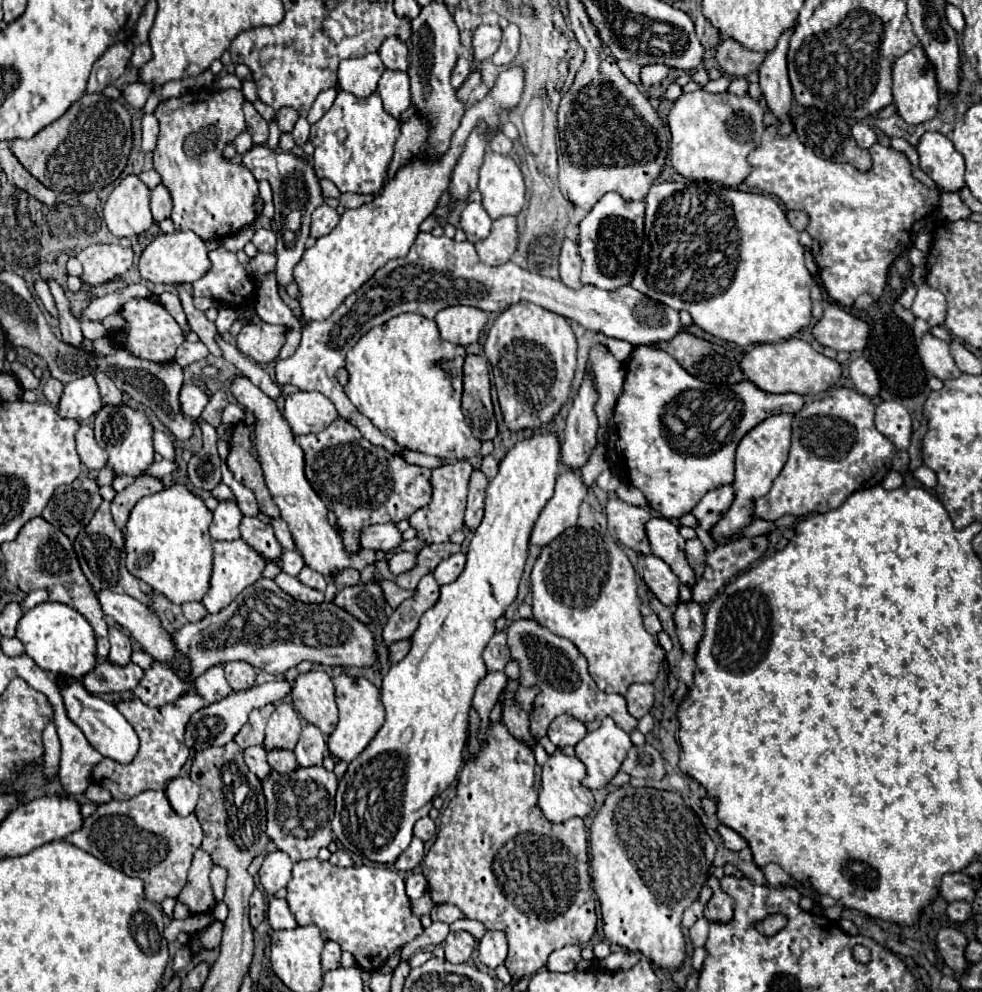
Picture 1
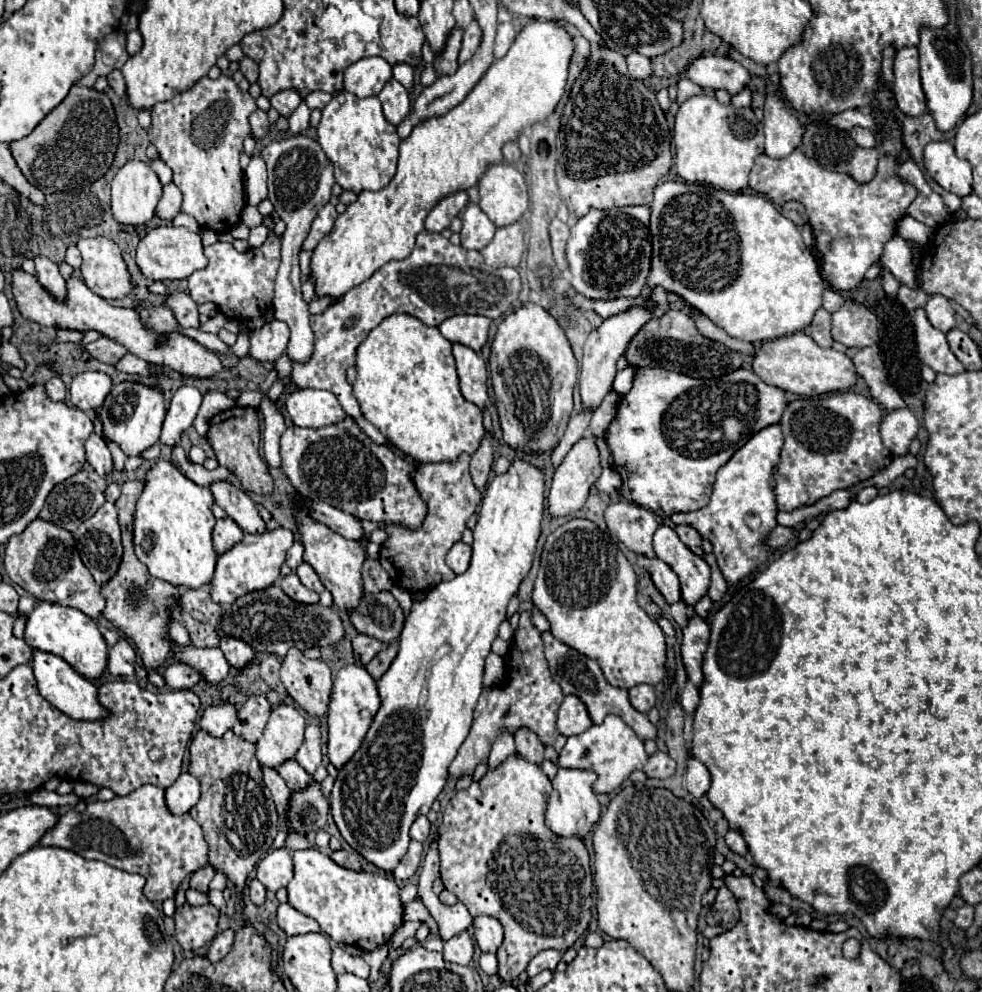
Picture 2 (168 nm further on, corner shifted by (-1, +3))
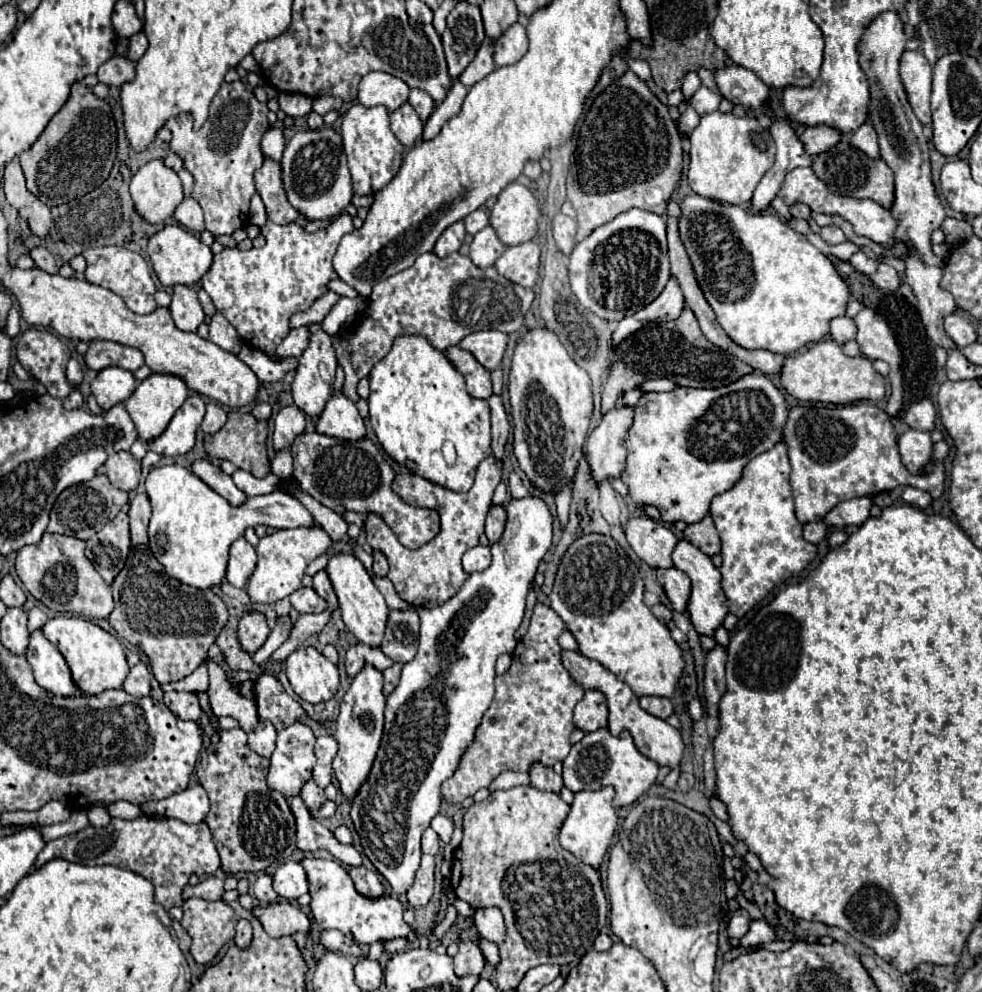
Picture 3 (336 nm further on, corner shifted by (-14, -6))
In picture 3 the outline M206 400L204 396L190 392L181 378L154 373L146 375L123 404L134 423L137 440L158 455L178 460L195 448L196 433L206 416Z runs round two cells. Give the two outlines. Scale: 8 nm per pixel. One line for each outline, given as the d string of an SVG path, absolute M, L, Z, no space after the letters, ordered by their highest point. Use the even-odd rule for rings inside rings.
M159 373L146 375L146 378L137 384L136 390L131 393L130 398L123 403L134 423L137 440L148 444L149 441L160 437L189 394L190 390L186 383L179 377Z
M190 392L162 435L149 441L149 449L158 455L174 457L176 460L190 454L196 445L196 433L206 416L206 400L204 396Z

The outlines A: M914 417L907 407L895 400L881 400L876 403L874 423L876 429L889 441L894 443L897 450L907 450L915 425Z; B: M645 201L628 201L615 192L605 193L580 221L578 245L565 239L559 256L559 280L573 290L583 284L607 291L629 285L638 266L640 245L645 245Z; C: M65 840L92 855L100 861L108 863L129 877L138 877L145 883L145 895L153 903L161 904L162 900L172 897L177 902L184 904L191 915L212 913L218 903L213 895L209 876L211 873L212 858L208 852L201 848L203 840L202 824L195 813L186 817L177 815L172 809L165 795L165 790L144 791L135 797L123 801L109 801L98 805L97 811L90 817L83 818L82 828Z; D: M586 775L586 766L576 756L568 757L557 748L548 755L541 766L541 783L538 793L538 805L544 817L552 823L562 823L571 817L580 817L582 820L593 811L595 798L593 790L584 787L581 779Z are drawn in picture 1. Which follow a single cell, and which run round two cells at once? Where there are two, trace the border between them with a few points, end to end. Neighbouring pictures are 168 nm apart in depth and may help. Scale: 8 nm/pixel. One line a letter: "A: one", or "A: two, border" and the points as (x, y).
A: one
B: two, border (578, 245), (577, 250), (582, 262), (580, 280), (583, 283)
C: two, border (200, 848), (191, 858), (186, 873), (186, 882), (177, 897)
D: one

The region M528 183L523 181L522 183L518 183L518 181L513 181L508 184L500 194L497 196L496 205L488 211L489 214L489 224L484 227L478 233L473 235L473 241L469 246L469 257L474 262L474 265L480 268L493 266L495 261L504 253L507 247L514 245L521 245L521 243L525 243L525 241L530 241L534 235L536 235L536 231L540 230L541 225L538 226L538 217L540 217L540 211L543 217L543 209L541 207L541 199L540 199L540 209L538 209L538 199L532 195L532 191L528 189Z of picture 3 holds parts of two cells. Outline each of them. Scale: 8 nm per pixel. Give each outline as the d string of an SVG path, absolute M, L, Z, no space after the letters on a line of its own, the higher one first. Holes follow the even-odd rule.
M526 181L508 184L498 194L496 205L488 211L489 225L507 247L530 241L541 228L538 226L540 211L543 217L541 199L538 209L538 199L526 187L527 184Z
M489 224L473 235L469 246L469 257L474 265L480 268L493 266L495 261L504 253L507 246L499 240L498 234Z

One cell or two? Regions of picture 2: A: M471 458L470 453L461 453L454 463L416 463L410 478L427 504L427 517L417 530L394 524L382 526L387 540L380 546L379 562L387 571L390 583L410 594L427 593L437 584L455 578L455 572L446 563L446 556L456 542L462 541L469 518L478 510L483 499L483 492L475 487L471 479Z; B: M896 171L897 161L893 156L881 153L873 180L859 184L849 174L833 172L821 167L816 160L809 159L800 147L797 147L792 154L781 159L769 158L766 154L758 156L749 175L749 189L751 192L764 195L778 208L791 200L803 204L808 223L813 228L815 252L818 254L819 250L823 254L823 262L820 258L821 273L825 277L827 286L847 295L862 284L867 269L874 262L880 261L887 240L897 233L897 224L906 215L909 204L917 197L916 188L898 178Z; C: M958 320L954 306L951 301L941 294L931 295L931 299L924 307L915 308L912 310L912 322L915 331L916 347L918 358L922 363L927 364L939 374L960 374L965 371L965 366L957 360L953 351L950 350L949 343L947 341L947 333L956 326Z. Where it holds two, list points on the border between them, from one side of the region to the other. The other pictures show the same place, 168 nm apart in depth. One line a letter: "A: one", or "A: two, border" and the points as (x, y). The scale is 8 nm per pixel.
A: one
B: one
C: two, border (924, 307), (923, 309), (928, 321), (946, 334)

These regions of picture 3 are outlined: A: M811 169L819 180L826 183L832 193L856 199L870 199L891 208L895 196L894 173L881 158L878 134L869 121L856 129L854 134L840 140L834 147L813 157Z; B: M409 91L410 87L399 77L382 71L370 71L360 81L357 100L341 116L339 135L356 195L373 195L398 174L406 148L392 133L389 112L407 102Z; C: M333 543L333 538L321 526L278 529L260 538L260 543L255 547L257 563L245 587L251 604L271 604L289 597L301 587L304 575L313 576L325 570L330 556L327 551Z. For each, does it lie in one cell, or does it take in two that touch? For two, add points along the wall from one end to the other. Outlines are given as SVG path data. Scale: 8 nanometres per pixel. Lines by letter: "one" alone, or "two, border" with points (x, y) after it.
A: two, border (848, 137), (852, 144), (872, 158), (880, 158)
B: two, border (356, 101), (365, 106), (381, 104), (388, 112)
C: two, border (327, 553), (316, 556), (305, 567), (305, 574)

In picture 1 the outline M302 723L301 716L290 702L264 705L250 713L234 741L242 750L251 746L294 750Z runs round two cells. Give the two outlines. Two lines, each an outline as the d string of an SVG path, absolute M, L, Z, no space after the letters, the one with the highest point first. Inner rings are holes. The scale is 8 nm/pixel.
M279 702L275 704L275 711L272 713L265 729L264 749L289 749L294 750L294 746L300 738L302 718L297 713L290 702Z
M268 704L254 709L248 716L247 723L235 735L235 743L238 743L242 750L251 746L263 746L266 725L274 711L275 704Z

